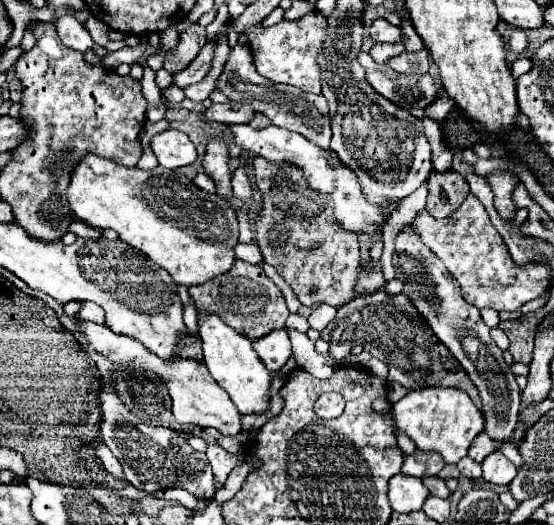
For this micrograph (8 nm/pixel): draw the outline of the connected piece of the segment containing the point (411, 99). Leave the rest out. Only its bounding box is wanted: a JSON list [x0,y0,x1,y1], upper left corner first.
[358,53,438,109]

